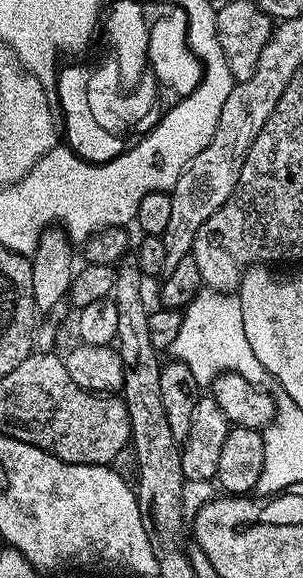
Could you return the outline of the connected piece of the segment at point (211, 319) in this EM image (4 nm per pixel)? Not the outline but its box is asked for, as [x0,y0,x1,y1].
[172,287,271,386]

